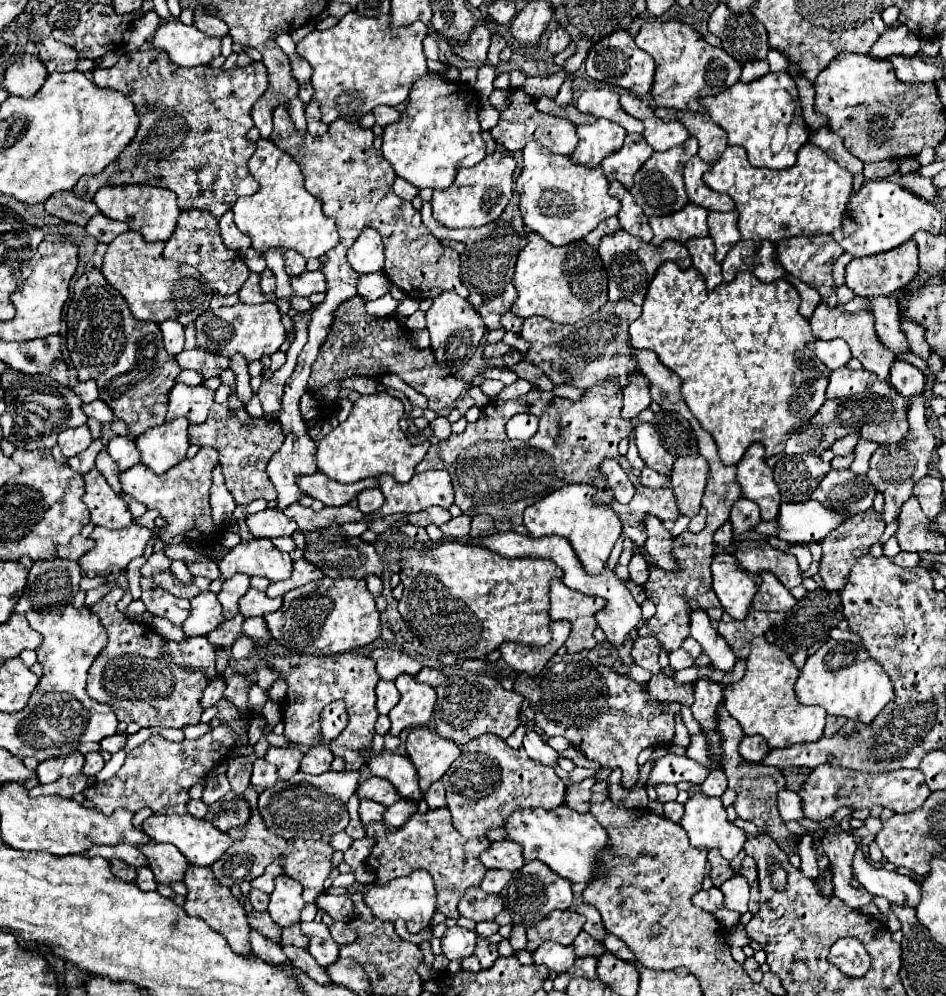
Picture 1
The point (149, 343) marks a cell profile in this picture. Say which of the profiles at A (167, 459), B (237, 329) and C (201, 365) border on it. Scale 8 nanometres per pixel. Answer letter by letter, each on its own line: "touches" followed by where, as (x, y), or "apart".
A: touches (148, 428)
B: apart
C: touches (177, 362)

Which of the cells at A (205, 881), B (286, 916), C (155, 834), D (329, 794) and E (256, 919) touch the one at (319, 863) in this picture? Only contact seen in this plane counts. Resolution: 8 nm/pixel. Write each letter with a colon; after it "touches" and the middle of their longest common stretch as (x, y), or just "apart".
A: touches (216, 879)
B: touches (300, 885)
C: touches (227, 849)
D: touches (278, 834)
E: apart

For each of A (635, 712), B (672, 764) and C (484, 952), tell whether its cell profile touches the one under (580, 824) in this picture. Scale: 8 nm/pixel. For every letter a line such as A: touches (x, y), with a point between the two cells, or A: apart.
A: apart
B: apart
C: apart

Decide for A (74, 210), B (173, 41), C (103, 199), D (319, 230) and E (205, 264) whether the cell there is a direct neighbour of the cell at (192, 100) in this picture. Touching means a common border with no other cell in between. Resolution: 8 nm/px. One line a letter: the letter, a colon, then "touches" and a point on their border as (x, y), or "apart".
A: touches (81, 198)
B: touches (176, 62)
C: touches (143, 183)
D: touches (251, 176)
E: touches (201, 209)

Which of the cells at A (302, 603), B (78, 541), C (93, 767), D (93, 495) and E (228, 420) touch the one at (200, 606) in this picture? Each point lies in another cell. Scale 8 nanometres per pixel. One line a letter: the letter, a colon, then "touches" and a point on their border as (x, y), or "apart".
A: apart
B: apart
C: apart
D: apart
E: apart

